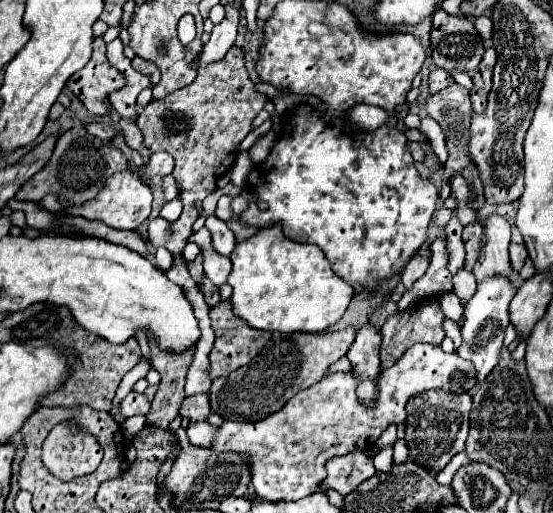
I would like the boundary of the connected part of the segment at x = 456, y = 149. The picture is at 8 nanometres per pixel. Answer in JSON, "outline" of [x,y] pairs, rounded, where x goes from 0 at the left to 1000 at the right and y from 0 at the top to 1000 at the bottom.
{"outline":[[[816,164],[772,195],[769,218],[801,250],[808,265],[812,308],[805,316],[801,347],[808,351],[830,331],[844,331],[848,324],[855,327],[855,312],[844,304],[848,238],[855,218],[848,175],[830,164]]]}

